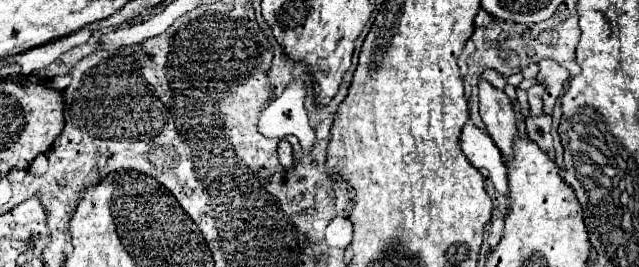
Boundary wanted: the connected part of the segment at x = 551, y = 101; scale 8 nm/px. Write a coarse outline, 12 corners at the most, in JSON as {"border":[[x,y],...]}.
{"border":[[539,62],[537,82],[547,84],[543,112],[553,112],[571,72],[559,62]]}

